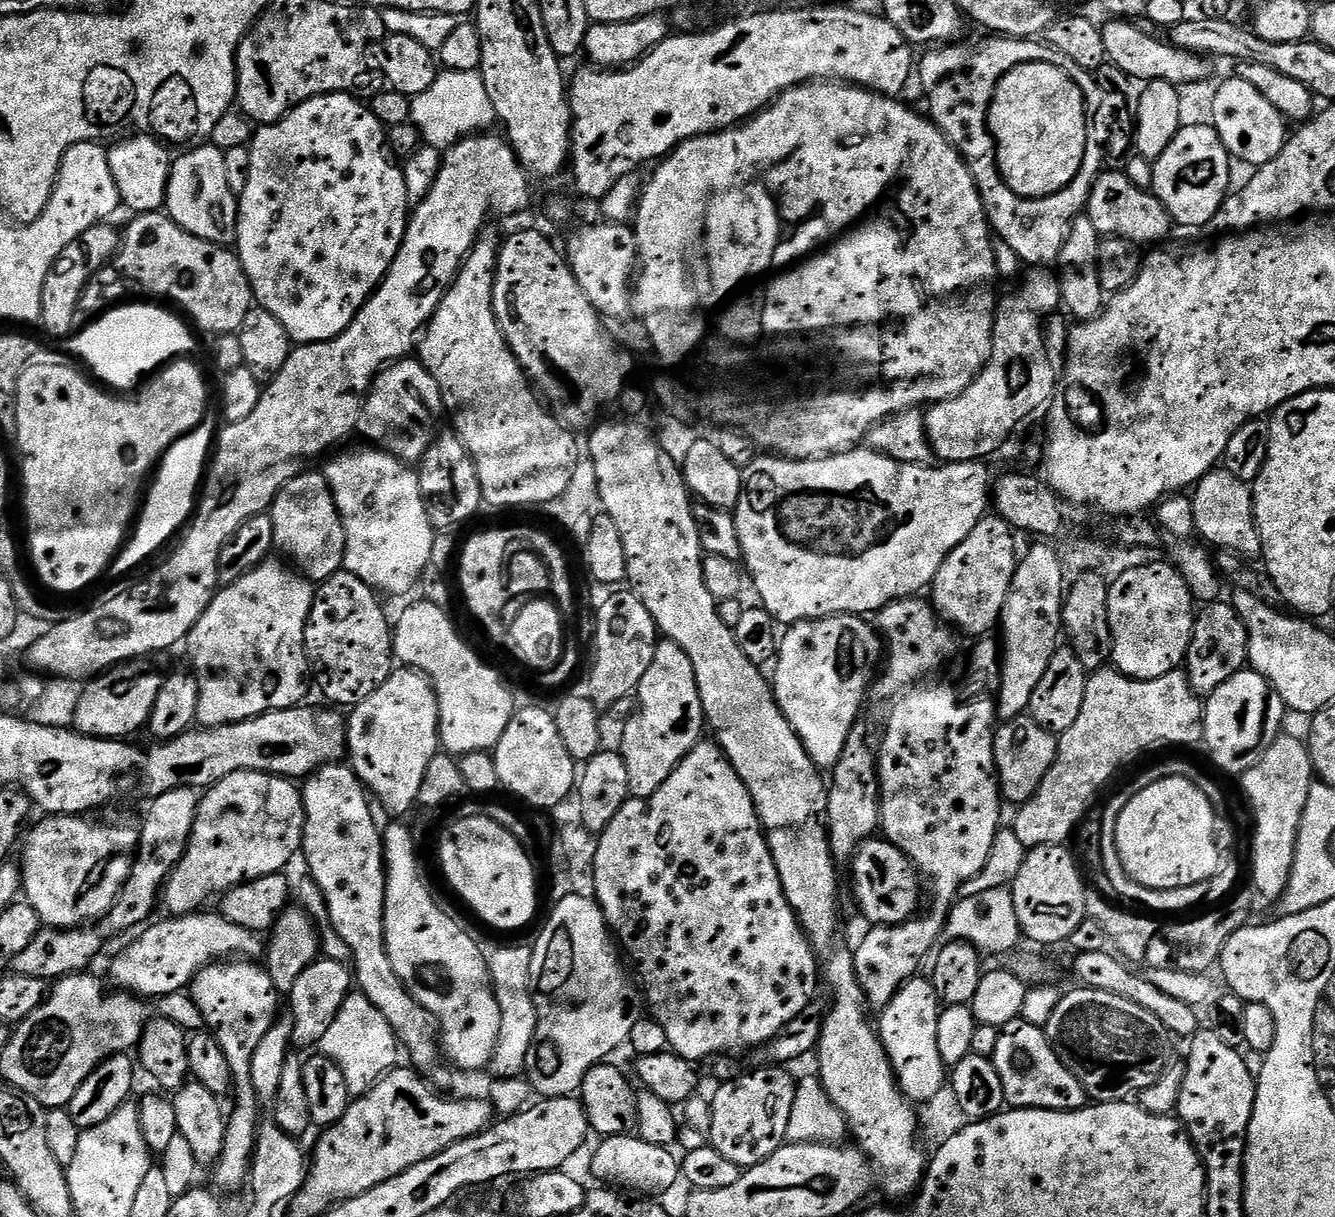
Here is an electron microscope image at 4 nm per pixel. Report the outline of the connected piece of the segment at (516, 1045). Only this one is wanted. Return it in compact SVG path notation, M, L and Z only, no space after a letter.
M527 943L516 944L513 948L496 948L490 952L487 961L488 972L492 976L492 990L496 993L496 1001L502 1014L502 1026L498 1030L498 1042L494 1046L490 1065L490 1072L500 1080L489 1086L486 1099L492 1104L495 1115L503 1118L527 1108L534 1096L532 1085L527 1079L512 1080L524 1072L526 1054L530 1054L530 1046L536 1033L536 1011L530 990L532 949Z

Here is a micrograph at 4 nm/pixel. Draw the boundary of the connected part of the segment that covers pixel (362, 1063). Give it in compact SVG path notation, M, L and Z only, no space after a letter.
M359 992L349 993L341 1010L335 1015L334 1023L326 1030L323 1038L325 1053L342 1070L346 1088L351 1097L363 1096L397 1065L400 1050L392 1027L382 1012Z

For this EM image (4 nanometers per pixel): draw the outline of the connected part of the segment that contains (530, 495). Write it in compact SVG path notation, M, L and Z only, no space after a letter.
M485 230L476 237L476 244L468 251L460 273L456 275L456 280L448 288L438 310L428 321L428 327L419 337L418 359L426 366L434 382L438 382L440 392L444 395L445 409L451 415L452 412L456 415L454 431L471 454L478 470L483 503L493 504L496 508L520 508L523 504L541 506L558 498L570 486L582 452L581 449L576 449L577 437L559 424L542 403L500 333L492 305L492 291L501 243L501 237L496 237L491 230Z

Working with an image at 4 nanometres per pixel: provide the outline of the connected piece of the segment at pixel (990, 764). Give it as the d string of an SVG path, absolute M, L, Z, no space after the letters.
M909 598L906 600L895 600L892 604L887 604L885 608L875 613L874 624L878 629L881 637L886 641L886 664L888 660L888 669L883 672L878 680L878 688L880 684L880 692L884 696L892 696L895 692L900 692L901 700L893 706L888 712L888 725L884 728L884 741L878 744L878 775L880 777L880 826L879 831L882 833L883 839L889 840L894 846L898 846L898 850L902 850L902 854L906 854L912 859L912 865L915 866L917 872L926 881L926 896L932 901L923 909L922 914L917 914L905 924L890 924L887 926L872 926L867 930L868 933L860 940L860 945L854 948L852 957L854 958L854 970L858 978L858 986L862 986L864 998L867 1007L872 1010L883 1010L894 998L894 994L898 994L898 990L907 980L913 979L917 975L916 972L927 961L928 952L932 947L938 944L947 922L948 914L953 904L958 900L958 892L961 885L968 880L975 878L986 864L986 860L990 855L990 848L994 845L997 832L1000 831L1002 825L1000 823L1000 809L1002 797L1000 794L1000 782L996 779L996 763L994 762L994 729L998 724L998 709L991 699L980 700L977 704L963 704L960 696L948 684L939 684L936 680L928 680L925 684L916 684L919 680L924 680L927 676L932 676L944 664L944 659L952 652L952 635L953 629L948 626L941 626L942 621L936 614L936 609L931 603L924 598Z

